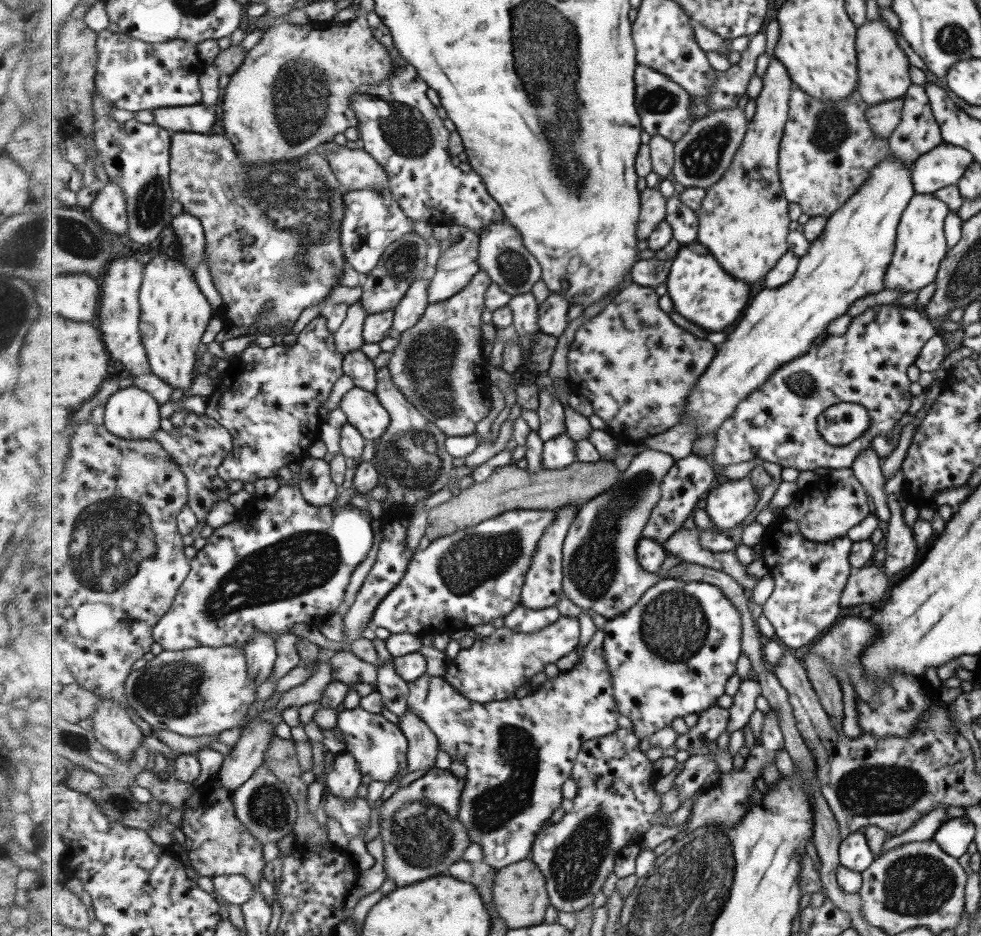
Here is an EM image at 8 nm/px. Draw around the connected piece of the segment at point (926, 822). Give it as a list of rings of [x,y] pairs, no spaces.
[[[940,804],[940,806],[934,808],[931,812],[920,816],[920,818],[915,820],[915,824],[911,828],[902,832],[899,836],[889,836],[882,844],[881,852],[877,856],[885,854],[885,852],[891,850],[894,846],[899,846],[903,843],[907,844],[908,842],[931,839],[937,827],[947,820],[944,815],[944,810],[947,807],[946,804]]]

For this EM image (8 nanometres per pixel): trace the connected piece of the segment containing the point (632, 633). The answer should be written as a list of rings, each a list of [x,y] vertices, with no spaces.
[[[667,578],[652,586],[645,594],[644,598],[636,604],[635,607],[628,609],[615,618],[608,619],[604,626],[604,655],[608,662],[609,673],[613,677],[614,695],[617,701],[619,712],[623,716],[627,716],[632,721],[633,732],[639,738],[650,737],[657,731],[668,726],[673,726],[673,720],[679,716],[687,716],[687,714],[699,714],[707,711],[713,705],[718,704],[719,698],[725,694],[725,686],[729,682],[729,678],[737,672],[737,660],[739,656],[744,654],[743,638],[744,638],[744,614],[741,608],[734,603],[733,599],[727,596],[724,589],[708,582],[699,582],[698,580],[680,580],[679,578]]]

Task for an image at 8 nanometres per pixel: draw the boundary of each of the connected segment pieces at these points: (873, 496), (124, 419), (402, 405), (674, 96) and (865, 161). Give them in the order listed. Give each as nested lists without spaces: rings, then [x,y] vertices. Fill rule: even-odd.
[[[871,447],[857,456],[850,470],[859,481],[866,495],[869,497],[871,509],[876,514],[878,521],[884,526],[889,521],[890,510],[887,500],[889,497],[883,493],[885,480],[881,475],[881,461]]]
[[[133,385],[113,393],[105,408],[104,426],[125,440],[153,440],[161,430],[159,402]]]
[[[389,363],[378,369],[377,371],[377,378],[378,378],[378,383],[377,383],[377,394],[378,397],[380,398],[380,402],[383,405],[383,408],[389,412],[389,426],[387,427],[387,430],[385,430],[385,434],[381,436],[381,438],[378,438],[378,440],[375,440],[377,444],[374,444],[374,454],[375,454],[375,460],[373,460],[373,465],[375,465],[375,468],[379,470],[379,475],[380,477],[380,485],[381,486],[386,486],[388,489],[388,492],[390,496],[395,500],[396,504],[401,504],[401,505],[409,505],[413,506],[413,504],[416,504],[416,502],[419,502],[420,500],[424,500],[425,498],[429,498],[429,496],[433,496],[435,492],[439,492],[439,490],[443,490],[449,482],[451,482],[451,476],[453,475],[453,470],[455,466],[451,463],[453,458],[446,452],[445,447],[443,444],[445,444],[445,437],[447,436],[445,433],[443,433],[438,427],[437,424],[431,424],[431,422],[422,414],[421,411],[417,410],[407,398],[405,398],[405,394],[397,388],[397,384],[395,384],[395,381],[393,380],[390,368],[389,368]]]
[[[639,63],[637,67],[637,100],[644,130],[651,136],[662,134],[676,143],[681,140],[695,120],[692,120],[692,95],[666,74]]]
[[[798,85],[792,92],[789,118],[780,144],[780,179],[785,197],[790,203],[802,206],[809,217],[823,216],[828,219],[847,200],[856,195],[857,189],[869,178],[874,166],[881,162],[890,152],[888,139],[878,137],[870,128],[866,111],[870,106],[861,100],[854,91],[843,100],[817,100],[809,96]]]

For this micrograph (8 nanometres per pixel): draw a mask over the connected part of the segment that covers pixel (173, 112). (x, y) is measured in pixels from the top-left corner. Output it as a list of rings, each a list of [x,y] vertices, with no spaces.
[[[205,103],[193,106],[171,106],[152,111],[157,124],[176,132],[207,134],[215,126],[215,107]]]

